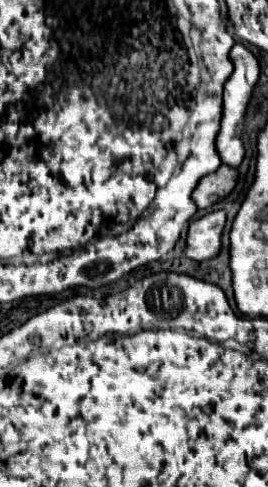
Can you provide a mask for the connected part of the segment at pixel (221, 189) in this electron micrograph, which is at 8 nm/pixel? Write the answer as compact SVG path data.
M221 165L215 173L205 175L199 181L197 189L193 191L193 199L195 199L197 207L207 209L207 207L211 207L211 203L225 199L237 185L237 179L239 179L239 171L229 165Z

